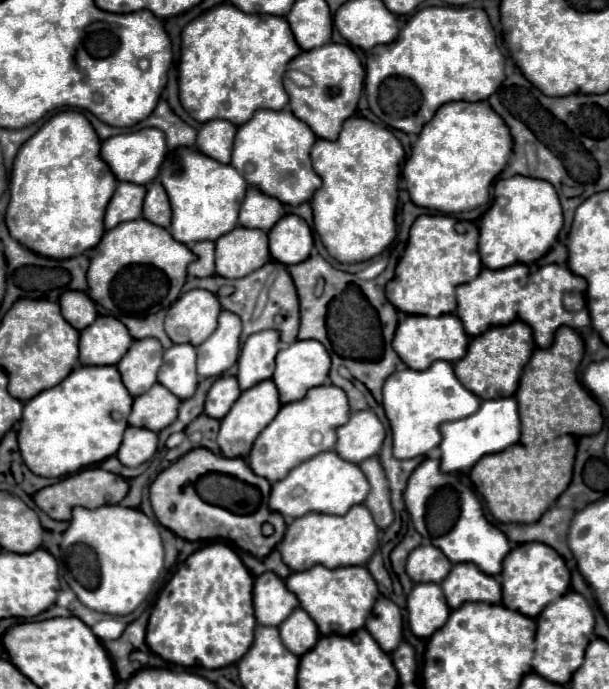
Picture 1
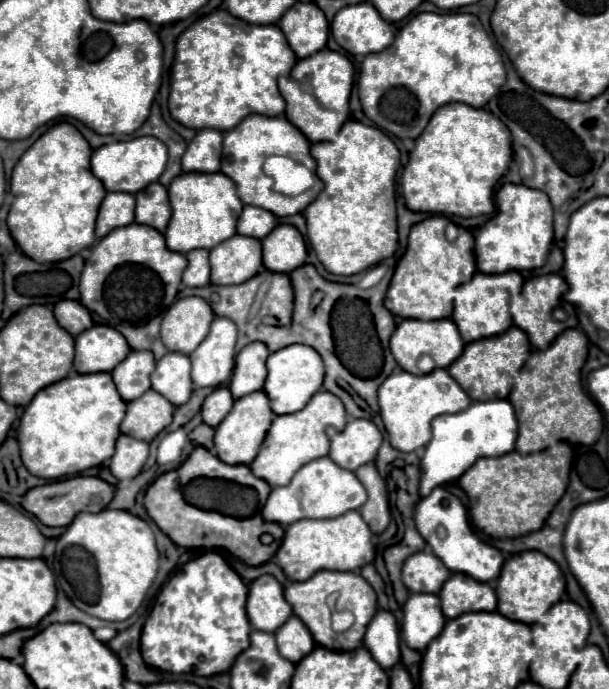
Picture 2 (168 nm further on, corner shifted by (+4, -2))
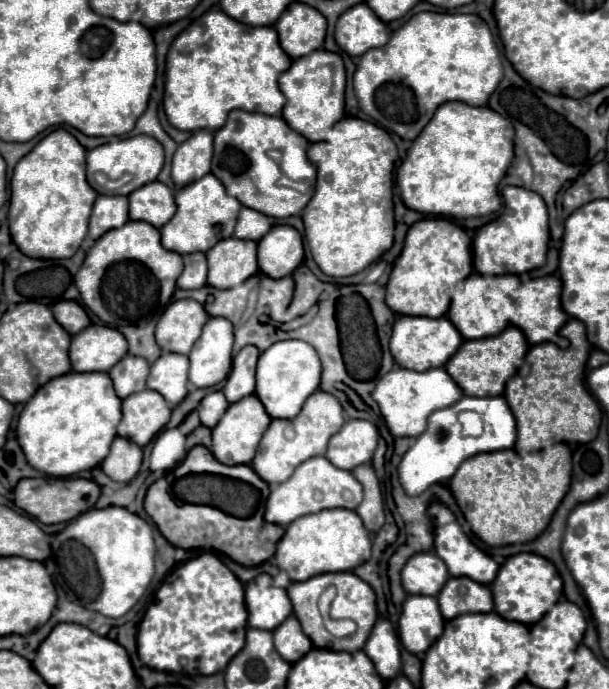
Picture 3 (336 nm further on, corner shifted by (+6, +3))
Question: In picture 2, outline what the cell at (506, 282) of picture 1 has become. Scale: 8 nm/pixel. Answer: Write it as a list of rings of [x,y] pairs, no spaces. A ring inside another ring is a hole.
[[[516,271],[489,275],[476,273],[466,283],[460,283],[458,289],[452,291],[452,295],[456,294],[454,313],[446,319],[456,323],[458,331],[466,343],[484,339],[484,337],[492,337],[492,335],[500,335],[508,327],[516,326],[514,325],[514,315],[522,309],[522,297],[524,297],[522,289],[524,289],[526,281],[530,281],[530,279],[524,279]]]

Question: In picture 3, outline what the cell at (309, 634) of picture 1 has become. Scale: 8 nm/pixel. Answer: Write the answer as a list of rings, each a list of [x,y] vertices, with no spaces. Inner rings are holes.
[[[290,616],[274,630],[274,648],[278,654],[282,654],[282,658],[286,658],[286,662],[294,664],[298,658],[302,658],[302,654],[312,650],[312,642],[302,632],[300,622]]]

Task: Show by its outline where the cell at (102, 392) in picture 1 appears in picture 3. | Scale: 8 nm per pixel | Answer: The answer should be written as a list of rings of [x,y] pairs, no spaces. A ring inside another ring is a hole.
[[[68,372],[46,382],[28,400],[16,426],[18,444],[28,464],[48,476],[66,478],[90,470],[106,458],[110,442],[116,438],[116,426],[122,418],[120,406],[122,400],[116,396],[106,372]]]

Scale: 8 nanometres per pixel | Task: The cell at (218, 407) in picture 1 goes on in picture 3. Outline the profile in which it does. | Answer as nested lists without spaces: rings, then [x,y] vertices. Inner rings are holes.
[[[216,390],[204,396],[204,400],[198,404],[198,414],[200,414],[200,422],[208,428],[214,428],[218,424],[218,420],[222,418],[222,414],[228,408],[228,400],[224,396],[224,392]]]

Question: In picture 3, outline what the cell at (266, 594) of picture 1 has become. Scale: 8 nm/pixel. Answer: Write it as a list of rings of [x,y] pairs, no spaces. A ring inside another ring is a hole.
[[[258,574],[246,586],[248,626],[260,630],[274,630],[292,614],[292,602],[284,588],[274,586],[272,576]]]

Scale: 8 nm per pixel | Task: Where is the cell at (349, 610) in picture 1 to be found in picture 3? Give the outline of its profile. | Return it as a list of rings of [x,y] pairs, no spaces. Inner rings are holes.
[[[326,572],[326,574],[312,576],[304,582],[292,582],[288,586],[288,596],[292,600],[294,614],[302,624],[302,630],[306,630],[306,636],[318,648],[360,650],[366,642],[366,634],[370,634],[370,626],[374,626],[374,622],[378,618],[374,590],[352,572]],[[334,618],[342,618],[342,620],[334,620]],[[346,618],[350,618],[350,620],[346,620]],[[352,620],[358,624],[358,630]],[[332,634],[338,638],[334,638]],[[342,636],[346,636],[346,638],[342,638]]]

